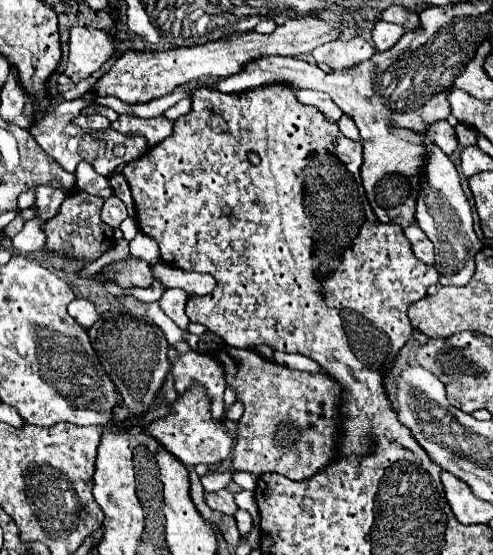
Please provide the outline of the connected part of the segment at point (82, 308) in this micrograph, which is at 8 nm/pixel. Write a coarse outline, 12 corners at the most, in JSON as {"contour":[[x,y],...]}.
{"contour":[[74,299],[68,307],[86,329],[98,321],[94,305],[86,299]]}

